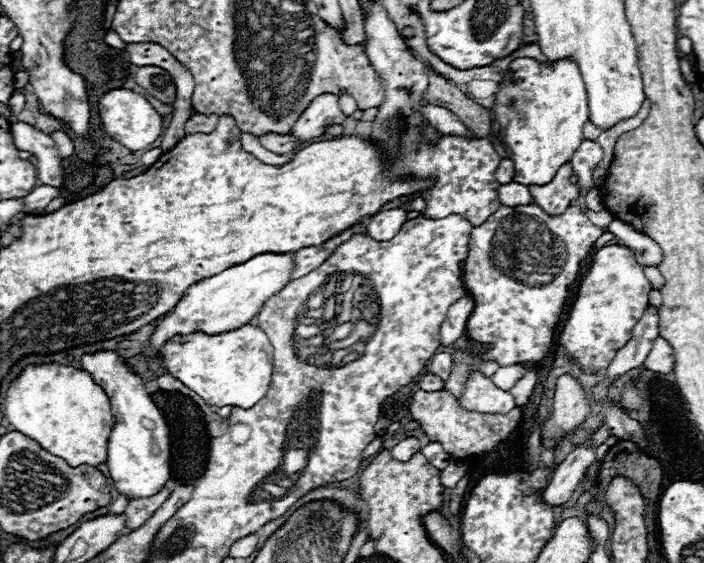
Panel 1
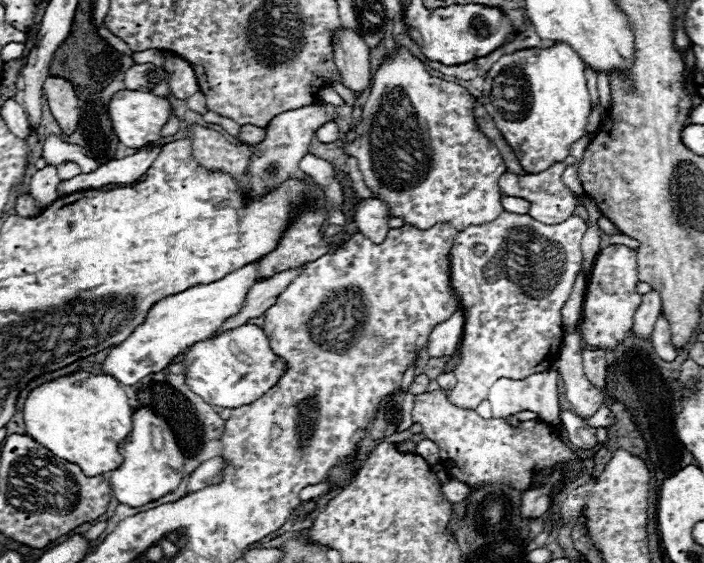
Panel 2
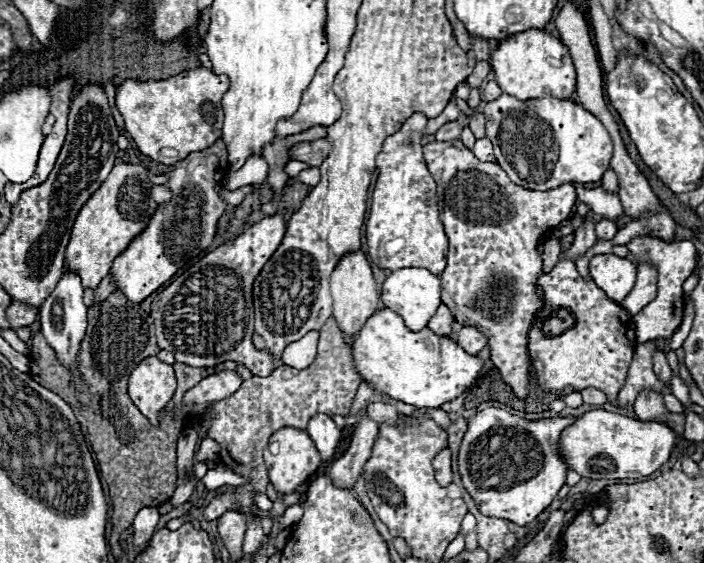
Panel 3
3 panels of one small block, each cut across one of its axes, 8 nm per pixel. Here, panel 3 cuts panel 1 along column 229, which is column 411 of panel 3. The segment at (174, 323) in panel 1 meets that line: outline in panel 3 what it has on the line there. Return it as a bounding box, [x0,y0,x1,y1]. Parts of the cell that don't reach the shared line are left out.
[380,268,442,332]

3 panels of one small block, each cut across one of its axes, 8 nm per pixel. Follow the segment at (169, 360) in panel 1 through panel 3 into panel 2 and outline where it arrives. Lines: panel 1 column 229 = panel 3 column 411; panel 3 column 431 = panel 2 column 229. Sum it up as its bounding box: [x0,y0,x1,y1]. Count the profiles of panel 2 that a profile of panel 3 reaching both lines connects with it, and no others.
[182,324,286,408]

